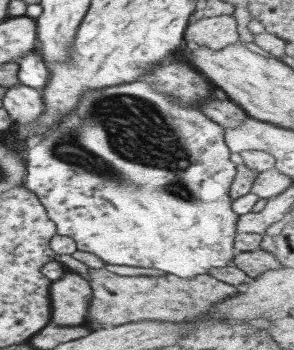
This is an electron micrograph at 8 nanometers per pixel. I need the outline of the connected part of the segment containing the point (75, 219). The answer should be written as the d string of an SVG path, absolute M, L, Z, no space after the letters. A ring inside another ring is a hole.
M145 80L111 86L103 90L91 90L82 94L79 106L75 106L73 112L65 115L55 128L43 138L27 146L24 151L26 173L23 186L38 196L47 210L48 217L55 223L56 234L71 237L76 242L77 250L91 252L99 256L106 264L157 269L161 273L193 278L200 274L208 274L208 270L213 267L233 266L232 260L237 254L234 242L239 215L232 209L230 197L231 184L237 175L237 165L229 159L231 152L224 136L224 128L221 125L209 120L197 109L175 103L166 94L155 91L155 87L151 87L150 82ZM87 156L91 156L93 160L111 162L111 164L85 164Z

